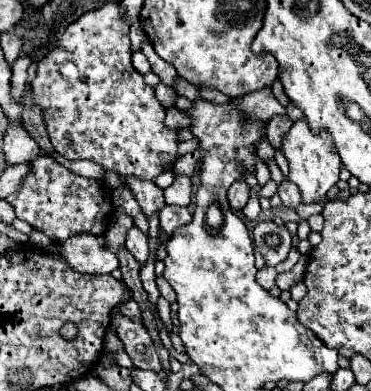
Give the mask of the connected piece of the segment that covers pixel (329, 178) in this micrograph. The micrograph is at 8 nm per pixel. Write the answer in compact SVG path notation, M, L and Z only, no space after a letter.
M305 120L295 122L293 128L289 130L289 134L283 140L283 154L289 160L289 168L291 168L287 180L299 186L301 204L323 202L327 198L327 190L337 184L339 170L341 170L339 156L337 156L333 144L331 144L331 136L327 132L313 134Z

